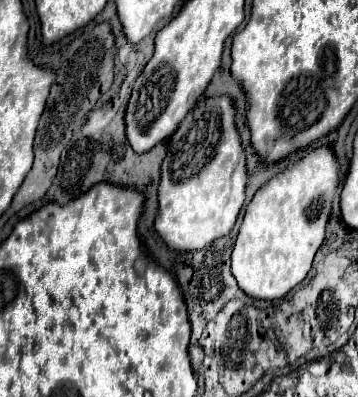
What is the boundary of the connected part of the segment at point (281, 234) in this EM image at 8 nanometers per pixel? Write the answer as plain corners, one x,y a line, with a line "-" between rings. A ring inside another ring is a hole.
328,146
306,152
298,162
286,166
270,182
266,182
246,208
234,250
232,250
232,274
250,298
278,300
294,290
310,272
314,254
326,238
326,226
332,212
332,200
338,188
338,158

